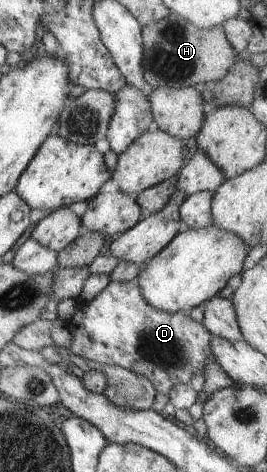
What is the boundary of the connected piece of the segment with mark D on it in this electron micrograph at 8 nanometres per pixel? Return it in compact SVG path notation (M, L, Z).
M137 280L111 281L100 295L88 303L80 303L67 325L72 333L69 353L74 353L100 365L115 365L146 377L157 392L168 395L176 383L190 384L196 373L204 373L208 361L216 363L210 347L212 335L202 322L193 320L186 312L166 312L154 309L142 297Z

